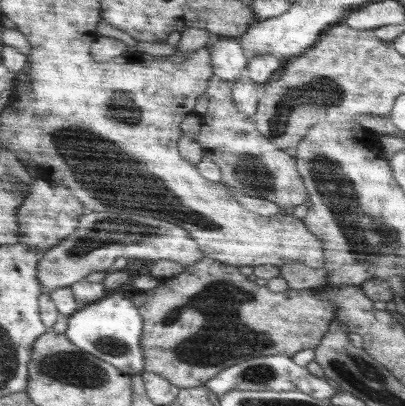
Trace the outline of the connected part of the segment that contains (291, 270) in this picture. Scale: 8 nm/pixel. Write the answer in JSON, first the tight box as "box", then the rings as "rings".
{"box":[279,262,327,290],"rings":[[[288,262],[281,265],[279,270],[290,290],[320,289],[327,285],[327,271],[323,267],[311,268],[301,263]]]}

